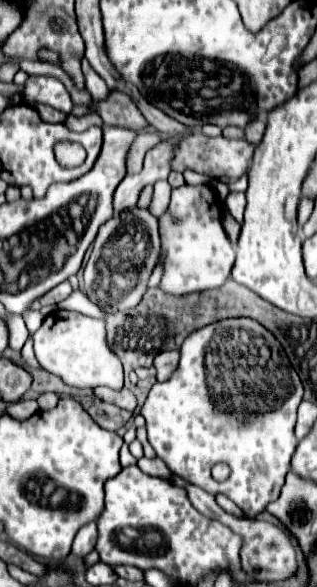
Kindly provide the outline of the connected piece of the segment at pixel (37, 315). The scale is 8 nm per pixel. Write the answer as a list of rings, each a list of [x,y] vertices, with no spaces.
[[[26,311],[24,313],[24,321],[26,321],[26,327],[30,333],[34,333],[42,325],[42,319],[44,319],[44,315],[40,311]]]

